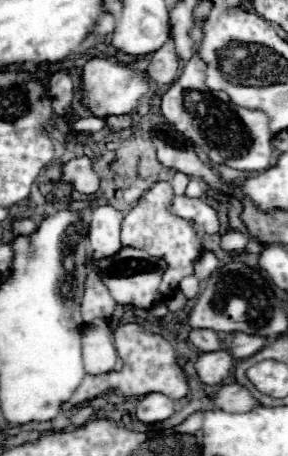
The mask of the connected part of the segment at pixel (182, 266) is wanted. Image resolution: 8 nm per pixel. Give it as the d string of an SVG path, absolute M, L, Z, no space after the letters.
M157 183L153 185L143 197L141 201L123 217L123 225L121 225L121 243L135 247L135 249L143 249L147 253L151 253L153 257L161 257L167 261L167 269L163 273L163 281L159 285L159 297L167 299L171 297L171 293L179 287L179 283L193 275L193 265L197 261L197 257L203 251L201 245L201 237L191 229L191 225L181 219L175 217L167 211L167 203L171 201L173 191L169 183Z

